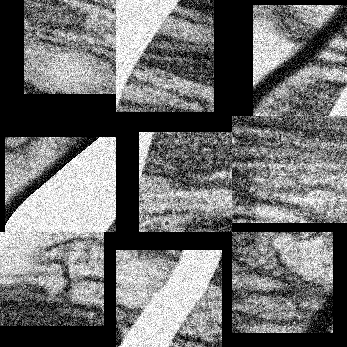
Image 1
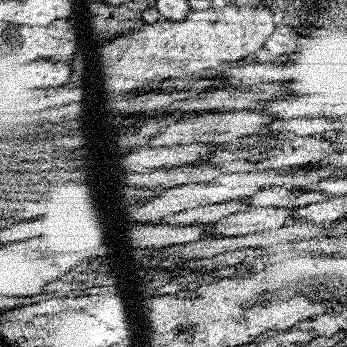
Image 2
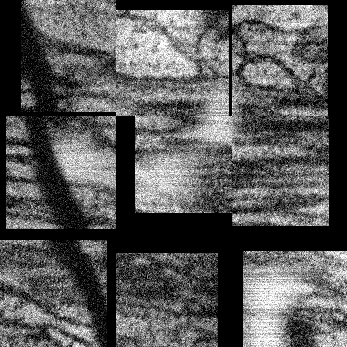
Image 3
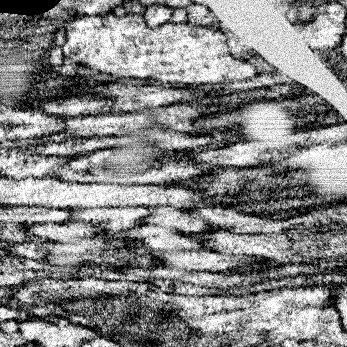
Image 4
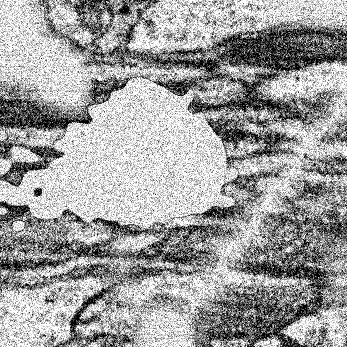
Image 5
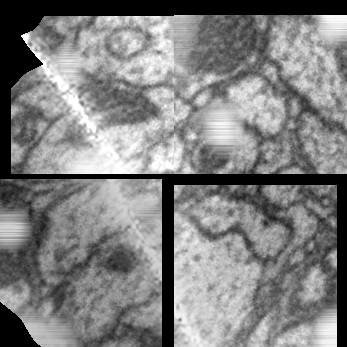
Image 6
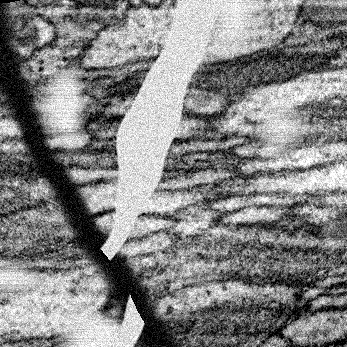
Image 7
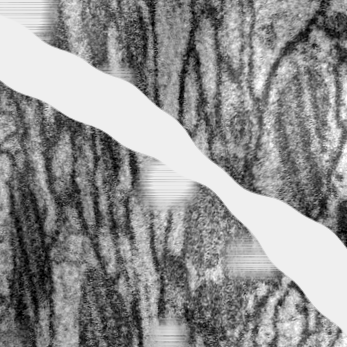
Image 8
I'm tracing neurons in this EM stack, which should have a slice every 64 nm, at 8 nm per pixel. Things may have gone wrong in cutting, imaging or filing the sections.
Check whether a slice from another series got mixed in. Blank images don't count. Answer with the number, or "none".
6

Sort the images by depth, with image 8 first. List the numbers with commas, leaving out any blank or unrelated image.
8, 7, 5, 4, 3, 2, 1

